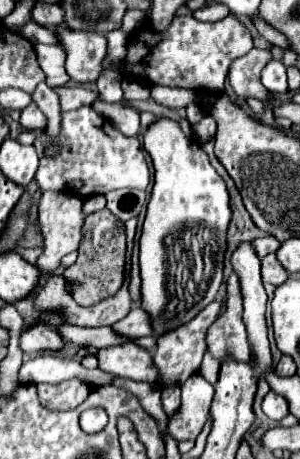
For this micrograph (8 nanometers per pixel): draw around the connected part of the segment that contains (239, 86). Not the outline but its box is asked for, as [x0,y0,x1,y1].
[228,49,282,109]

